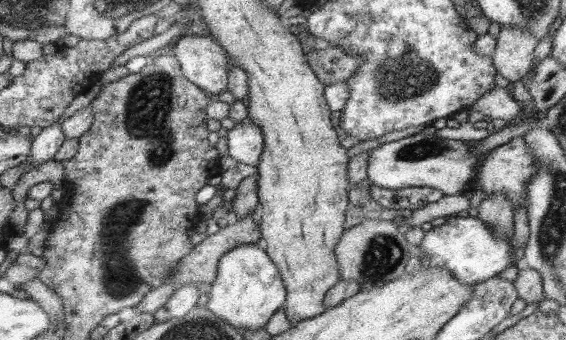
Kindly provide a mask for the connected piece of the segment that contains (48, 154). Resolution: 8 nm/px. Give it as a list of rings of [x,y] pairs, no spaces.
[[[53,123],[44,127],[42,132],[32,140],[32,151],[25,165],[38,167],[41,163],[52,160],[67,139],[62,133],[61,125]]]

